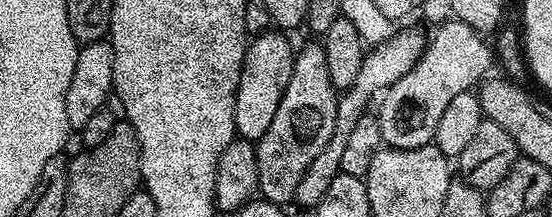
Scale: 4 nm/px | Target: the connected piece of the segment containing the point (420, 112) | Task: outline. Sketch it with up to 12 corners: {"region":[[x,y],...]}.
{"region":[[440,23],[415,68],[384,91],[381,140],[433,141],[444,109],[489,73],[486,39]]}

